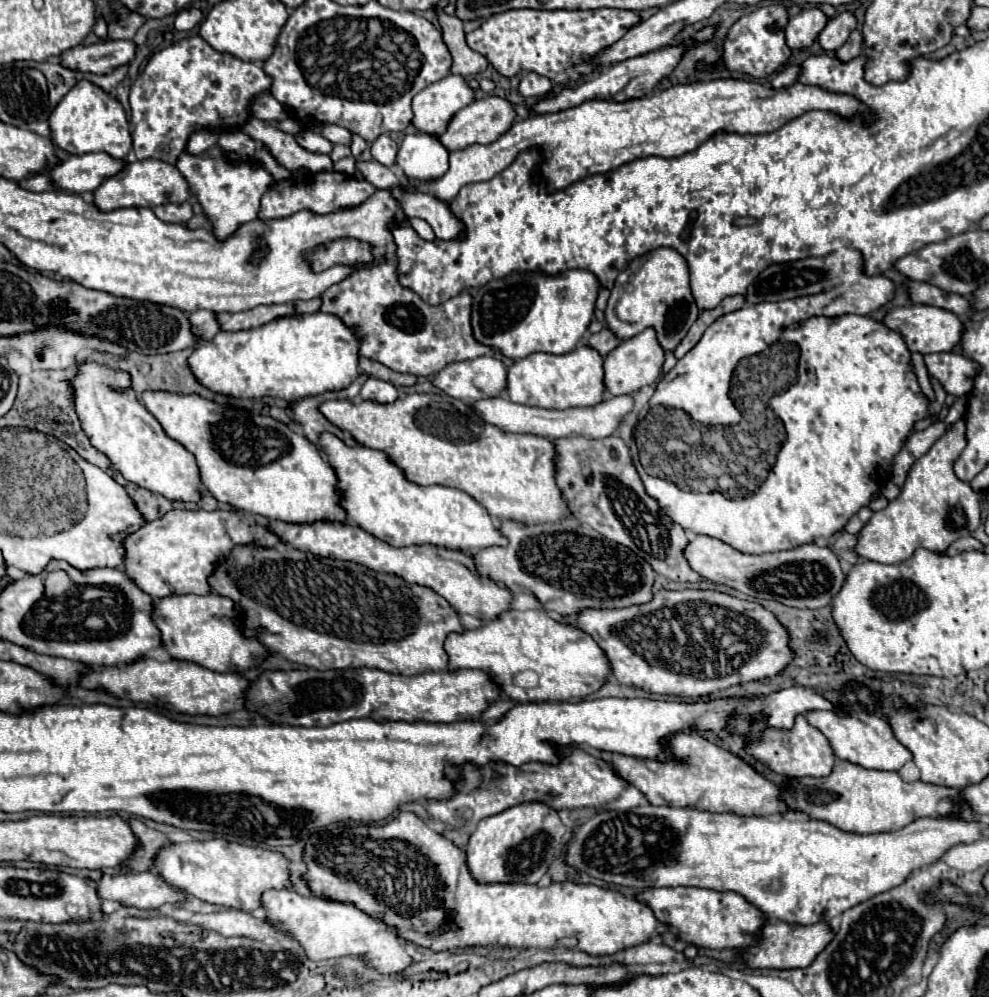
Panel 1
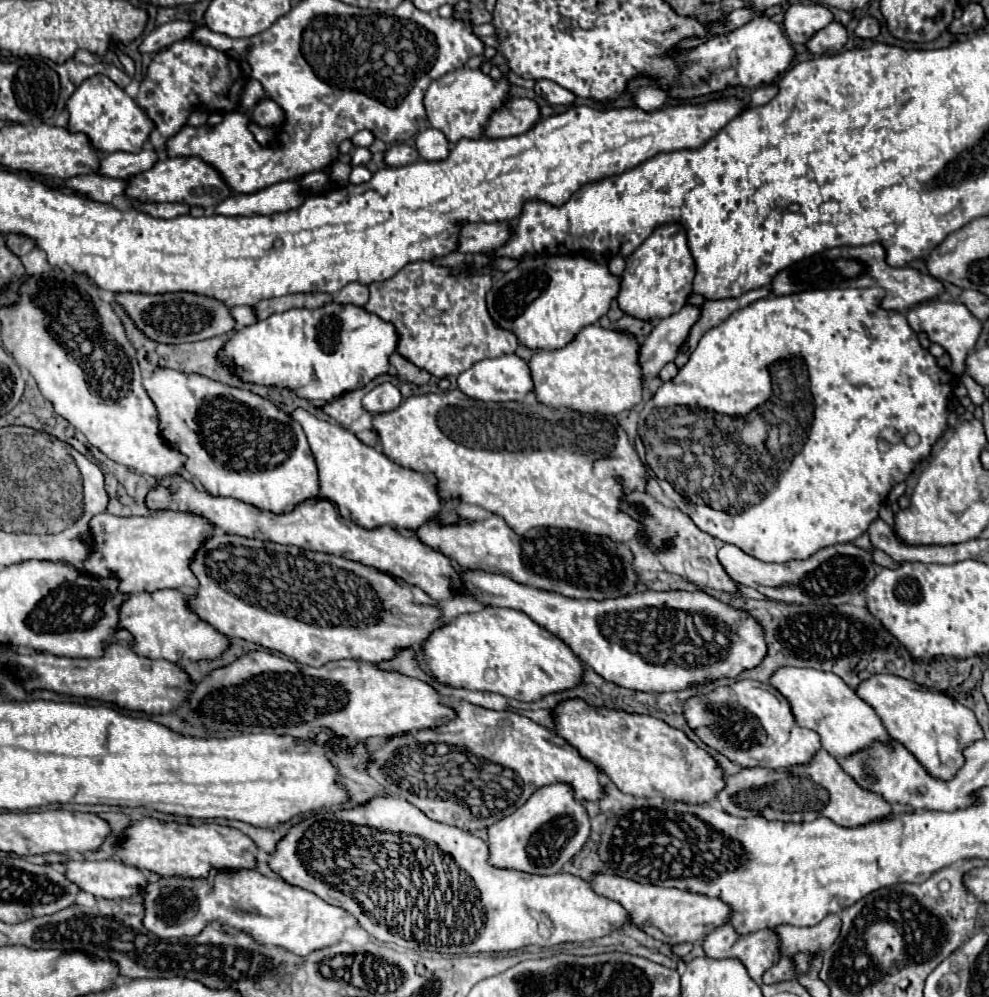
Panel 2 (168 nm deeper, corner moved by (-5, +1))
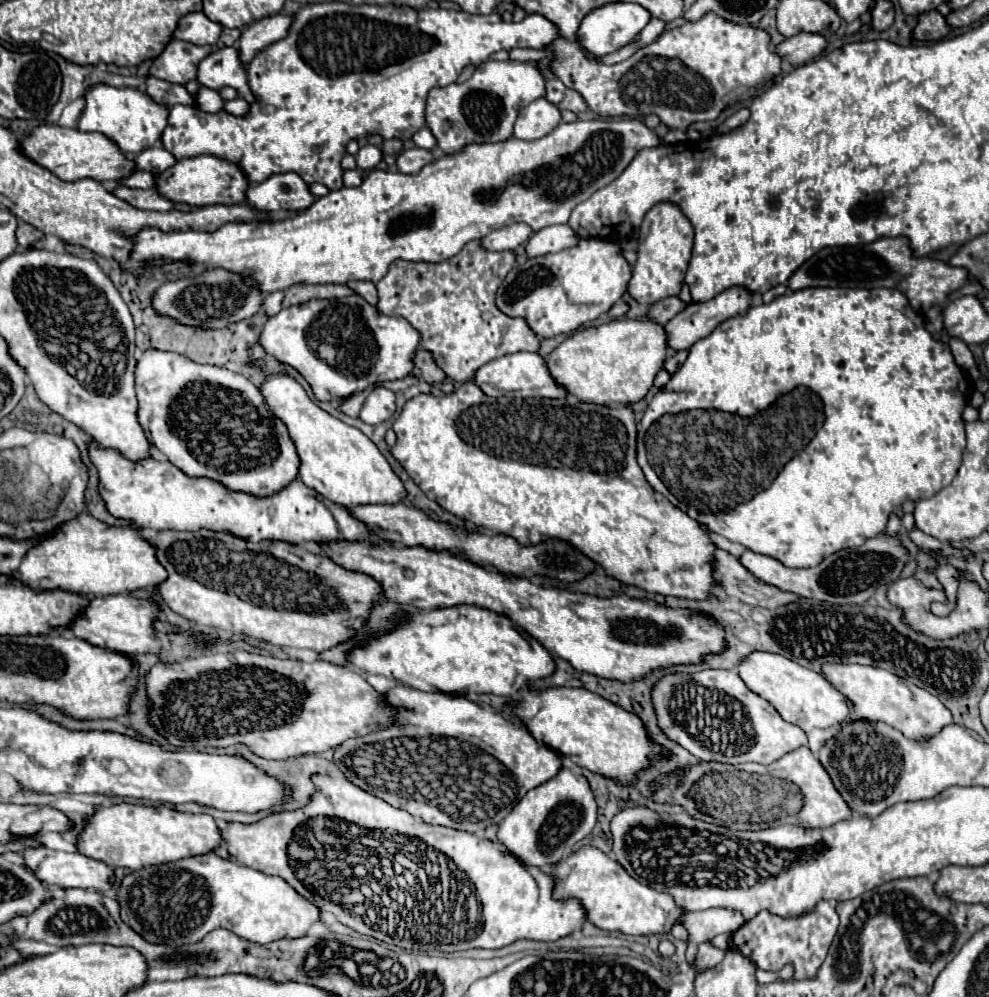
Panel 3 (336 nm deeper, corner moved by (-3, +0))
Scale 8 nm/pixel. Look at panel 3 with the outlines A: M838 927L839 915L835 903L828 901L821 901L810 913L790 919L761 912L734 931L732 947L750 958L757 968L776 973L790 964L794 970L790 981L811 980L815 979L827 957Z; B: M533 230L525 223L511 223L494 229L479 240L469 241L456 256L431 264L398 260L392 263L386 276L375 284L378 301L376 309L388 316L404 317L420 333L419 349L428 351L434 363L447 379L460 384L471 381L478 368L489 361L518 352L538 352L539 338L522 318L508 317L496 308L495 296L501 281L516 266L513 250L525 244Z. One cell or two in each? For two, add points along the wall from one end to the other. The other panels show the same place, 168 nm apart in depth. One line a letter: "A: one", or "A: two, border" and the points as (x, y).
A: one
B: two, border (479, 239), (480, 245), (485, 250), (512, 251)

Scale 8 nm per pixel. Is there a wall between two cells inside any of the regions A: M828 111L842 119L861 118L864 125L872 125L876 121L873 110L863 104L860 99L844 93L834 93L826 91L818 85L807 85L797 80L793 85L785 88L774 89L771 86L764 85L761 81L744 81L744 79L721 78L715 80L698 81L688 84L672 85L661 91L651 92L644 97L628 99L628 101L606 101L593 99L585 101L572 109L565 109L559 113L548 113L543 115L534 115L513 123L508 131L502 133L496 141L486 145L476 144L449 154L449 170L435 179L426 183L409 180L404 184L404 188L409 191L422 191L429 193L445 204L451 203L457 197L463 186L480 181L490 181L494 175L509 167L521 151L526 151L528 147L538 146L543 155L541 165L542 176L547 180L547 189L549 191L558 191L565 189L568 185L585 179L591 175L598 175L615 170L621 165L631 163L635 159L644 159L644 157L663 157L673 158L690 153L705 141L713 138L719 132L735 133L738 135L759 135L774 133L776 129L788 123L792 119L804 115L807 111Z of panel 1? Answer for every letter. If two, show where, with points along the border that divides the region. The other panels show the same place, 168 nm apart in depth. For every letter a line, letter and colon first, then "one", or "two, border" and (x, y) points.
A: one

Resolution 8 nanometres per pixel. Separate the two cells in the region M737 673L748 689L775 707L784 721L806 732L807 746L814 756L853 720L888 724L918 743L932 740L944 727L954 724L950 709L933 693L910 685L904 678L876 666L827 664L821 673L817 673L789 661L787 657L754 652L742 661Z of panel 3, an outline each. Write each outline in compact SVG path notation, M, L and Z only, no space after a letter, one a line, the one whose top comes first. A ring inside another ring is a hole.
M754 652L748 655L738 666L737 673L746 683L748 689L769 701L782 719L797 725L806 732L814 756L831 741L832 737L853 721L854 705L844 697L832 683L822 675L806 669L787 657L769 652Z
M827 664L821 673L853 703L853 720L888 724L904 737L918 743L932 740L944 727L954 724L952 712L938 697L910 685L907 680L886 669L859 664Z

